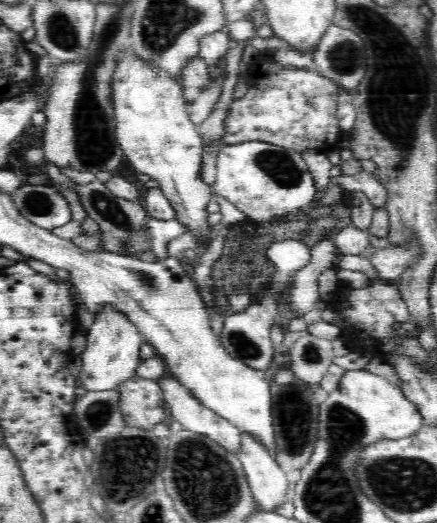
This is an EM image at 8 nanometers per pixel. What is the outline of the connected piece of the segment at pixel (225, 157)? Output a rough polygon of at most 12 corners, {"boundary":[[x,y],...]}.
{"boundary":[[226,144],[211,198],[260,224],[318,196],[301,153]]}

